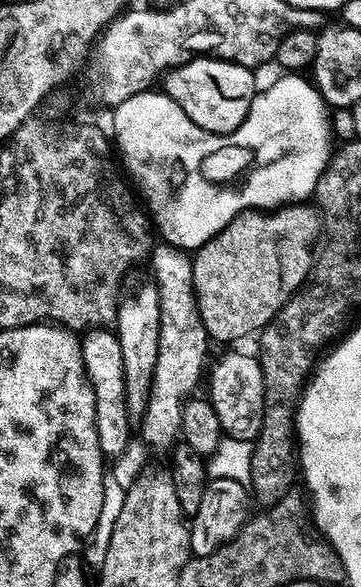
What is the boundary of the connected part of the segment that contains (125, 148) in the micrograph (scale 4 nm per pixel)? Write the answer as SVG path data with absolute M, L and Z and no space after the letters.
M282 74L275 84L268 85L263 92L261 89L254 97L246 121L226 136L196 126L196 122L192 122L192 118L188 118L188 114L161 90L141 92L113 109L112 140L117 155L144 201L157 235L161 239L163 236L167 245L197 250L242 212L273 210L313 197L314 188L332 155L330 120L326 117L326 101L304 77L302 74Z

